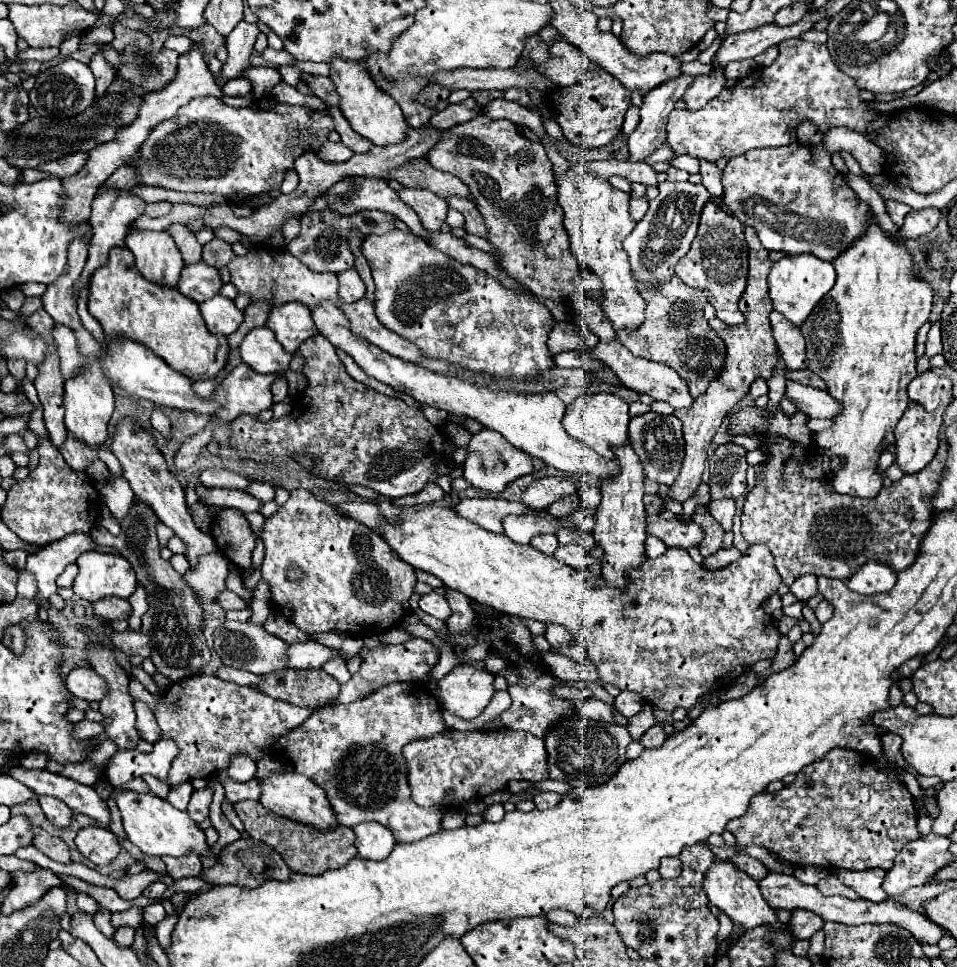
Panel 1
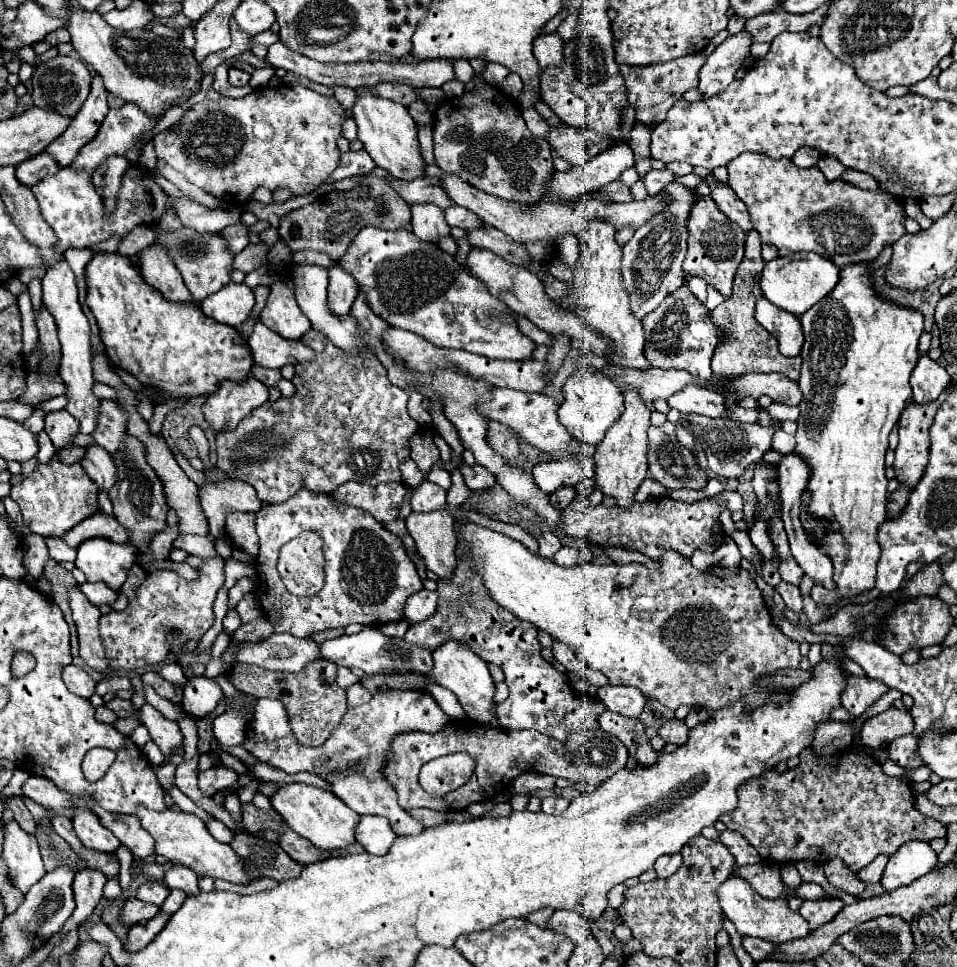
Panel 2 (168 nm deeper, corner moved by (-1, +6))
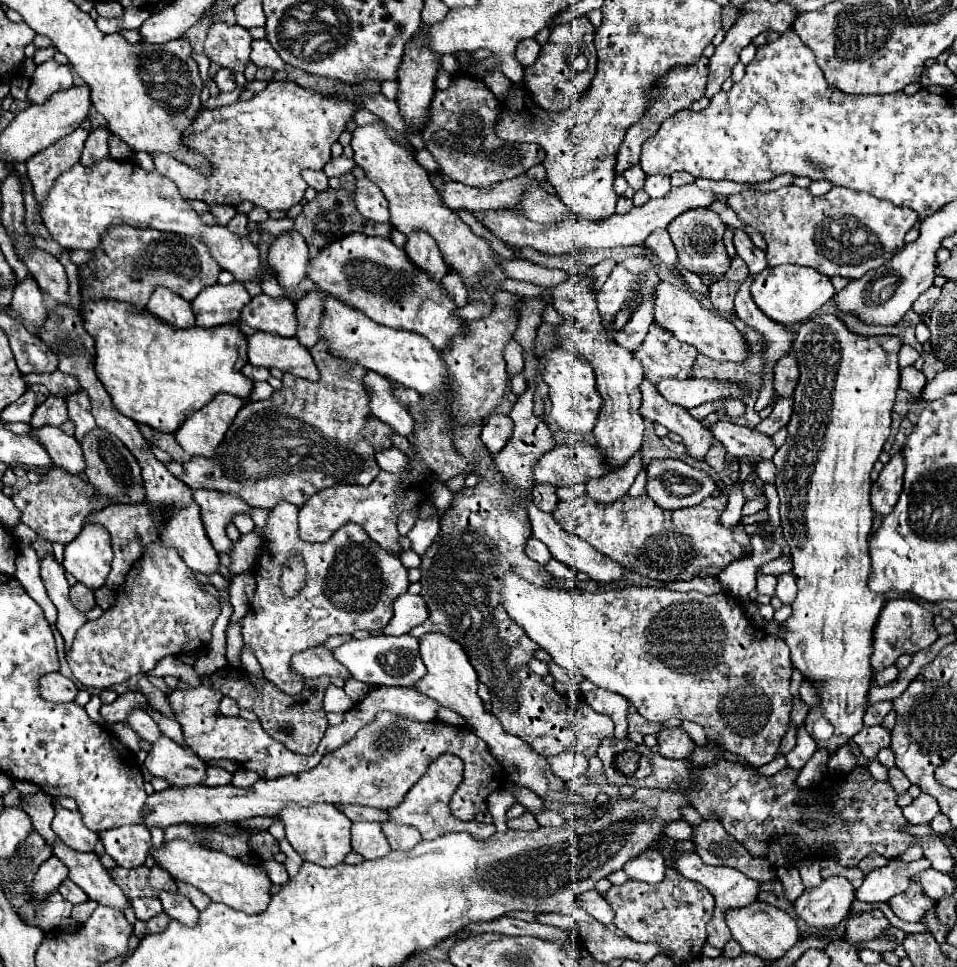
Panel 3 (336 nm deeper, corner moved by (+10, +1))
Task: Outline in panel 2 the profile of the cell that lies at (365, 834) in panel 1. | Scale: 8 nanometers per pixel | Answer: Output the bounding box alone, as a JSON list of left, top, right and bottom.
[355,816,397,856]

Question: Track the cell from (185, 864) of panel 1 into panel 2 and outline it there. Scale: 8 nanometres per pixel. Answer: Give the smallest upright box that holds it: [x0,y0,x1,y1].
[165,866,199,896]

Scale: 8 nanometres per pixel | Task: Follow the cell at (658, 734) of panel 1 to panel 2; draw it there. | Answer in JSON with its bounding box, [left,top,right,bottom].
[659,718,689,746]

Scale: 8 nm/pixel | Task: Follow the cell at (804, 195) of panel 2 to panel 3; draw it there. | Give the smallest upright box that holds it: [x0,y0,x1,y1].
[728,185,918,279]

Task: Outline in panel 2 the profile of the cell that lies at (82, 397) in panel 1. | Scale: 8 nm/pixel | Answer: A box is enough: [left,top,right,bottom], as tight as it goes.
[43,260,99,434]

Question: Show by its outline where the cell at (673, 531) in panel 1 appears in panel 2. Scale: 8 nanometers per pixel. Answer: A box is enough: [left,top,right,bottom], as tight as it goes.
[561,498,725,560]

